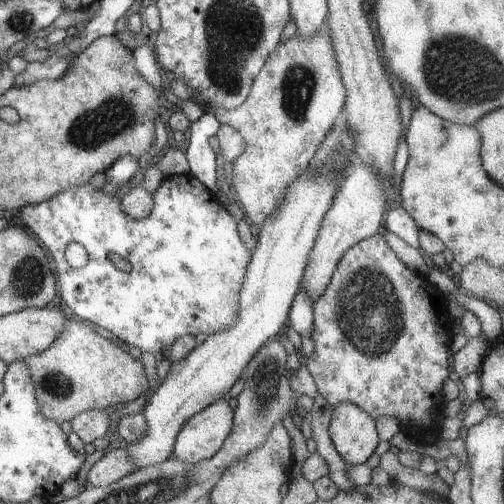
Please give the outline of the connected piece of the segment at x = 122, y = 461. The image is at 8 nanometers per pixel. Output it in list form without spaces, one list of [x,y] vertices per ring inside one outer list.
[[[124,447],[106,450],[104,455],[89,468],[85,476],[92,487],[106,487],[117,482],[122,476],[134,471],[134,462]]]

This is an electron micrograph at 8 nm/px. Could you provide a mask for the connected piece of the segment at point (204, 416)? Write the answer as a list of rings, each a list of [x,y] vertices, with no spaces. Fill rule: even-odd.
[[[221,397],[192,414],[176,434],[172,456],[191,464],[215,454],[231,430],[232,409]]]

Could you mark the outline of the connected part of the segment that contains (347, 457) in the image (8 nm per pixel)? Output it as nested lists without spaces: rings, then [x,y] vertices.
[[[340,402],[332,407],[328,435],[347,466],[363,464],[378,443],[373,418],[350,402]]]

